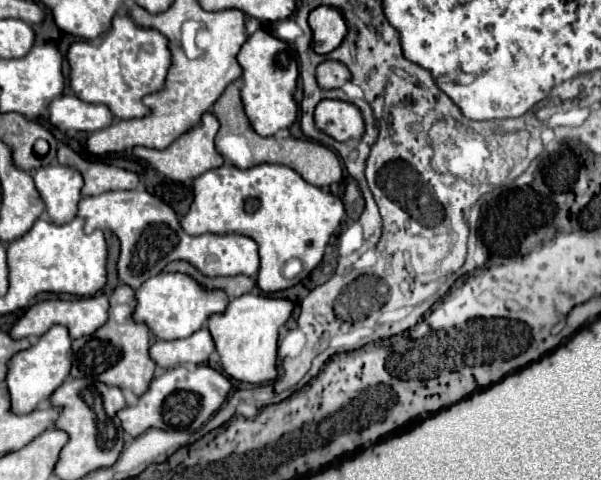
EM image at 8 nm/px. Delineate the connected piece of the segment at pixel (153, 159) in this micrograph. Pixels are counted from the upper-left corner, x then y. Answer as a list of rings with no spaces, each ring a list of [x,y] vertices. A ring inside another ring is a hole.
[[[204,113],[200,123],[196,127],[192,127],[190,131],[182,133],[176,141],[172,141],[166,149],[158,151],[158,149],[148,149],[148,147],[134,147],[132,151],[134,157],[144,160],[149,166],[154,167],[158,173],[162,173],[164,177],[172,179],[172,181],[188,181],[188,179],[196,179],[198,175],[202,175],[208,169],[216,169],[224,163],[222,155],[216,151],[214,147],[214,137],[218,133],[220,125],[218,119],[212,113]]]

